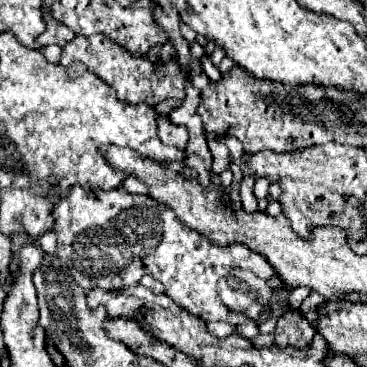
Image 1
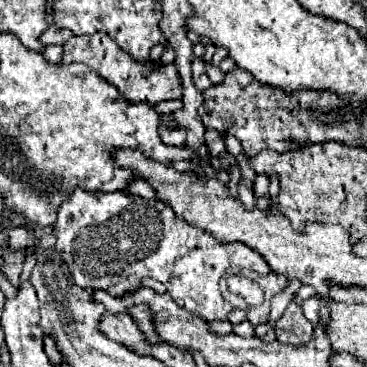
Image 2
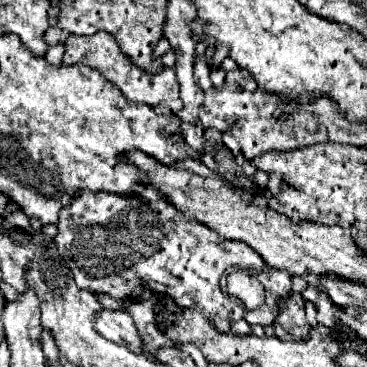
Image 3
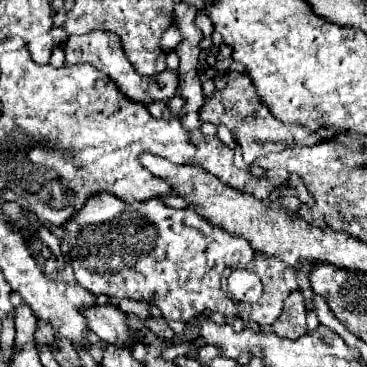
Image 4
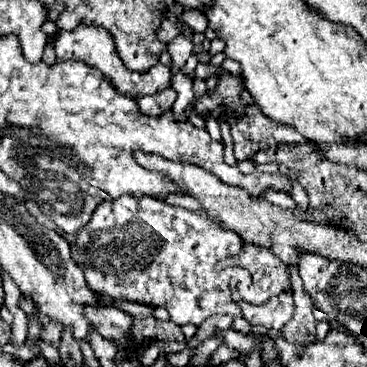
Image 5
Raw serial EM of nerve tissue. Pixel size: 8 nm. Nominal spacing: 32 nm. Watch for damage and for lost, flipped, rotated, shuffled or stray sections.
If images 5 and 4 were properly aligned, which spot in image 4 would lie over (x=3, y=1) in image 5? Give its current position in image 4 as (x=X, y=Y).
(x=12, y=6)

